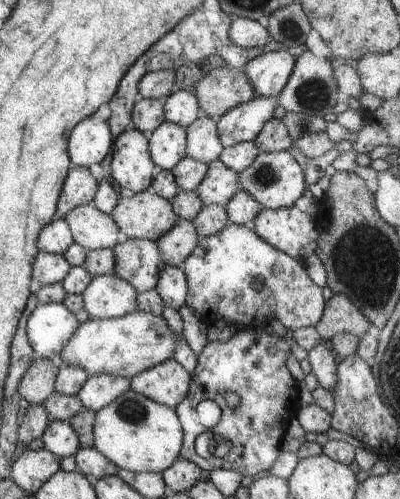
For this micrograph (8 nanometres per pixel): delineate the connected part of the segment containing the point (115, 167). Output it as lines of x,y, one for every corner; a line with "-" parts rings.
138,129
124,131
113,140
112,160
110,160
111,175
120,188
128,188
134,194
148,190
155,176
160,174
162,168
154,164
149,152
148,135

